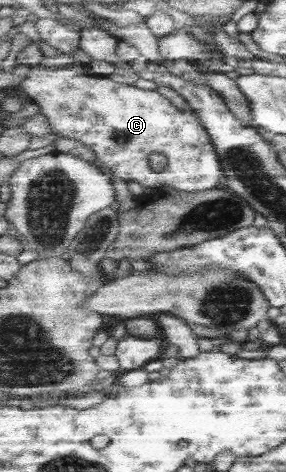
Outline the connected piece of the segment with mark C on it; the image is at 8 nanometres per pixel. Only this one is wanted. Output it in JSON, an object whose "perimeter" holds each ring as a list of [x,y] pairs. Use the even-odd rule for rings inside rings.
{"perimeter":[[[40,65],[31,67],[29,78],[20,85],[23,92],[40,106],[40,113],[50,121],[53,138],[70,137],[84,143],[95,151],[103,169],[112,176],[119,177],[125,182],[136,181],[142,187],[157,191],[161,190],[162,185],[187,193],[221,187],[221,179],[225,176],[221,158],[197,112],[191,106],[185,105],[184,109],[179,109],[156,90],[115,83],[108,77],[79,75],[71,71],[69,66],[52,69],[44,69]],[[153,154],[168,157],[169,164],[163,171],[155,171],[150,164],[150,157]]]}

